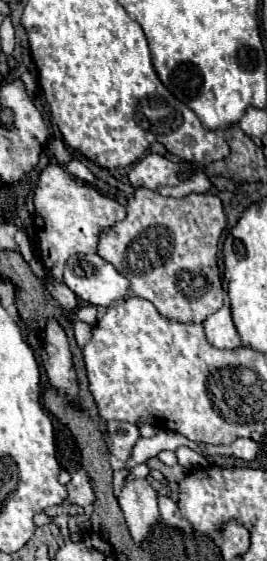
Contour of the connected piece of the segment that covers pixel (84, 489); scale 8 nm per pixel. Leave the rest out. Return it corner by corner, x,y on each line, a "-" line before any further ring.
82,468
72,474
72,480
66,484
66,490
68,490
68,498
72,504
90,506
94,500
94,492
92,492
88,474

